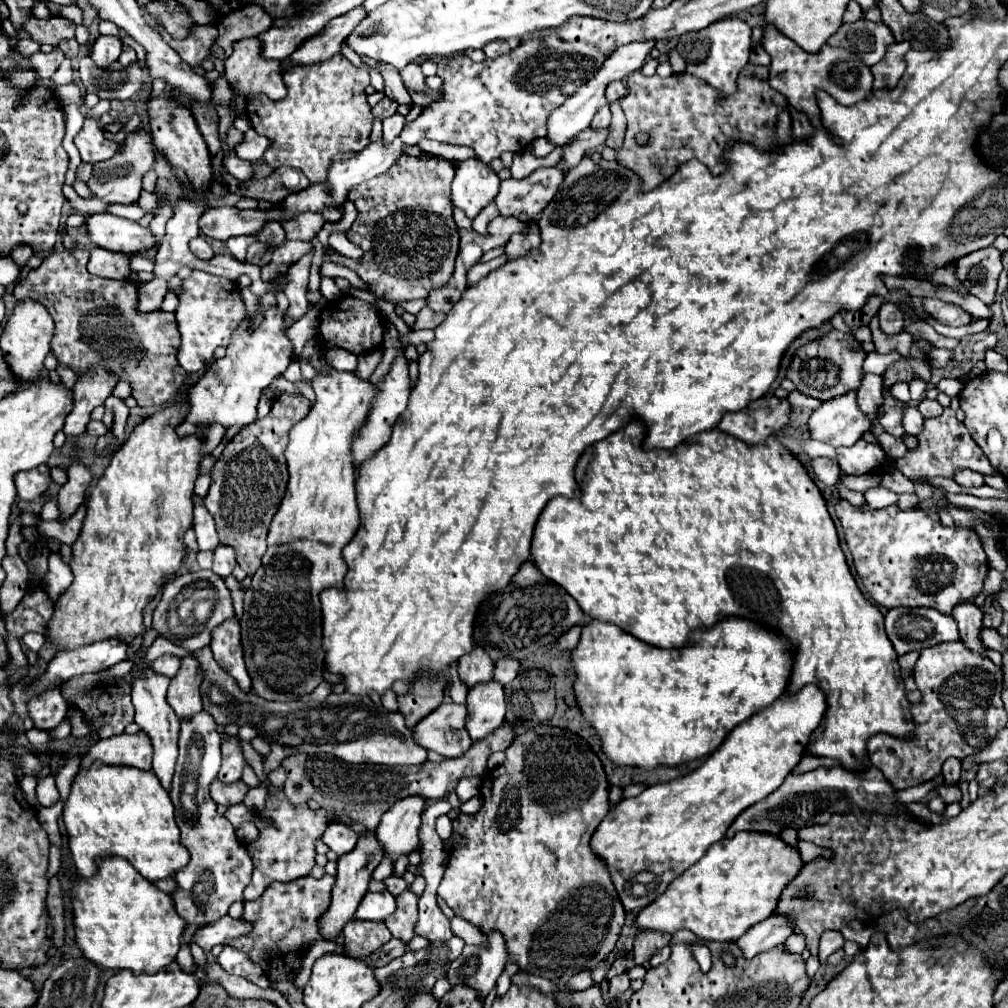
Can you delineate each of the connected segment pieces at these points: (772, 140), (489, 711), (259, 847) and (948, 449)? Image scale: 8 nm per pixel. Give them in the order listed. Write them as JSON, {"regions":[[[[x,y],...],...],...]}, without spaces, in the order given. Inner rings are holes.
{"regions":[[[[748,64],[736,80],[736,94],[720,94],[708,82],[692,74],[672,74],[668,78],[644,76],[640,72],[630,74],[626,80],[628,94],[620,100],[622,110],[628,118],[628,130],[622,148],[616,150],[616,158],[622,166],[634,170],[642,178],[642,190],[654,190],[656,172],[668,178],[678,166],[692,158],[706,164],[712,174],[724,172],[720,156],[724,148],[734,142],[752,142],[762,150],[780,146],[792,138],[792,118],[788,112],[786,98],[772,90],[768,84],[768,68]],[[648,132],[650,142],[646,146],[636,144],[634,136]]],[[[494,680],[472,686],[466,698],[466,706],[468,706],[466,730],[472,740],[486,738],[504,722],[506,714],[504,690]]],[[[278,766],[276,770],[270,772],[270,782],[276,790],[268,794],[264,810],[256,814],[254,822],[260,830],[258,838],[246,846],[248,854],[254,862],[254,874],[252,874],[252,882],[244,890],[244,900],[258,898],[264,892],[264,888],[276,880],[278,882],[292,882],[296,878],[308,876],[312,866],[316,864],[314,862],[314,858],[316,858],[314,844],[316,844],[316,840],[322,838],[322,834],[328,826],[328,814],[324,814],[324,808],[312,810],[308,804],[294,806],[282,792],[284,780],[286,780],[286,772],[282,766]]],[[[944,408],[944,414],[938,418],[924,420],[924,428],[916,438],[918,446],[914,450],[908,450],[904,458],[896,460],[898,470],[908,478],[934,478],[934,476],[952,478],[952,474],[960,468],[970,468],[980,474],[992,474],[992,466],[986,454],[970,438],[966,426],[956,418],[956,412],[952,408]]]]}

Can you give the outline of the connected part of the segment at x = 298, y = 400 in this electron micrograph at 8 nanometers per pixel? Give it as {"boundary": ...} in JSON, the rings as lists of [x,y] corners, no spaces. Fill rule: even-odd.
{"boundary":[[[282,394],[266,418],[246,426],[222,452],[212,468],[212,484],[204,504],[216,522],[220,544],[236,550],[236,562],[246,574],[254,574],[266,552],[266,534],[276,514],[288,482],[284,450],[288,446],[290,428],[308,414],[310,404],[304,396]]]}

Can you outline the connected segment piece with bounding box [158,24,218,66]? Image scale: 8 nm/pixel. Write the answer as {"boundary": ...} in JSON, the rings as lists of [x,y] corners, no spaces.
{"boundary":[[[160,24],[160,34],[162,38],[180,54],[180,58],[184,58],[184,62],[188,62],[190,66],[200,66],[206,58],[210,58],[212,54],[212,44],[218,36],[216,26],[194,26],[194,32],[182,40],[176,42],[174,38],[170,38],[170,34],[164,30],[164,26]]]}

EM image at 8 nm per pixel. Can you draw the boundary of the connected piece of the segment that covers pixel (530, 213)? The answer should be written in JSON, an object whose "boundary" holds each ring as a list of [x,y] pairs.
{"boundary":[[[540,168],[524,180],[502,180],[494,202],[502,216],[528,222],[538,218],[548,202],[552,202],[562,176],[564,172],[558,168]]]}

